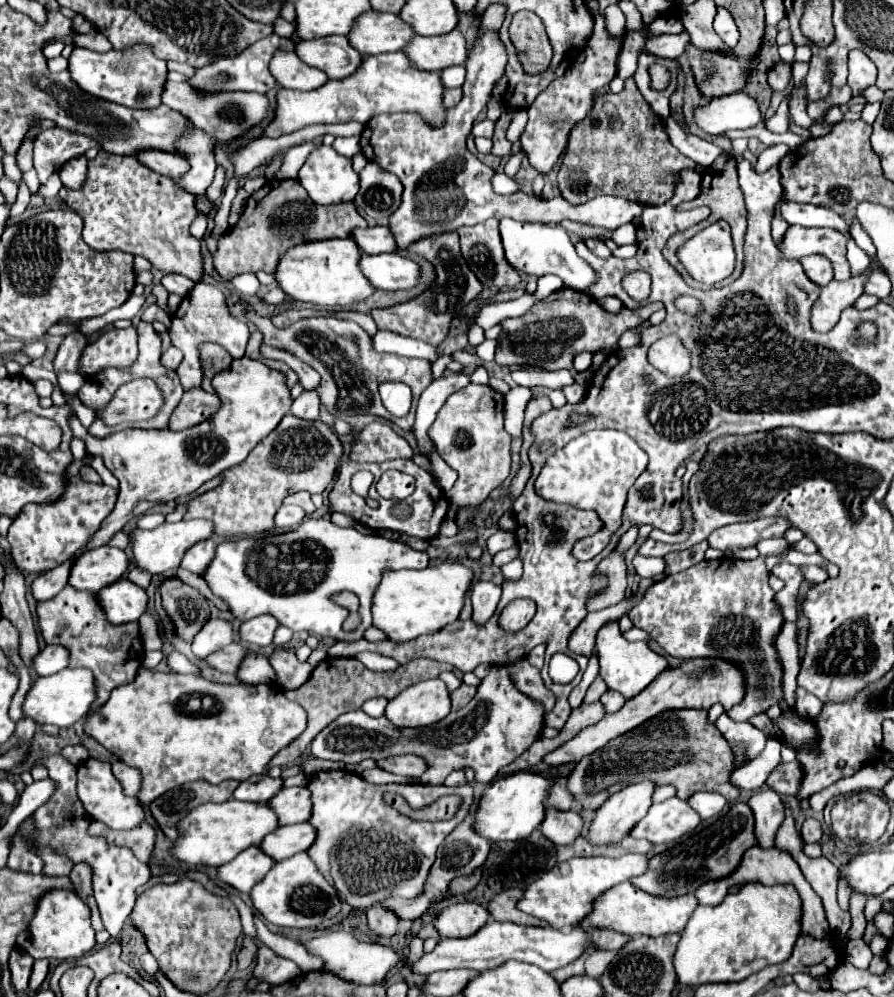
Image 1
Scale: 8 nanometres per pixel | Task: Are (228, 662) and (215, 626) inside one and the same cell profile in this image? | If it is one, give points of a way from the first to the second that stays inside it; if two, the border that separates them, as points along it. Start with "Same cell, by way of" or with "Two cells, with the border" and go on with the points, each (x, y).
Two cells, with the border (204, 661), (206, 656), (238, 640)

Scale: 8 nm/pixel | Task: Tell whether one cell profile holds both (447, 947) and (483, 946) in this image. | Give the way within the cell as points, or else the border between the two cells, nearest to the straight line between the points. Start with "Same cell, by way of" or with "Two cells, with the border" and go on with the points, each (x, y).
Same cell, by way of (465, 952)

